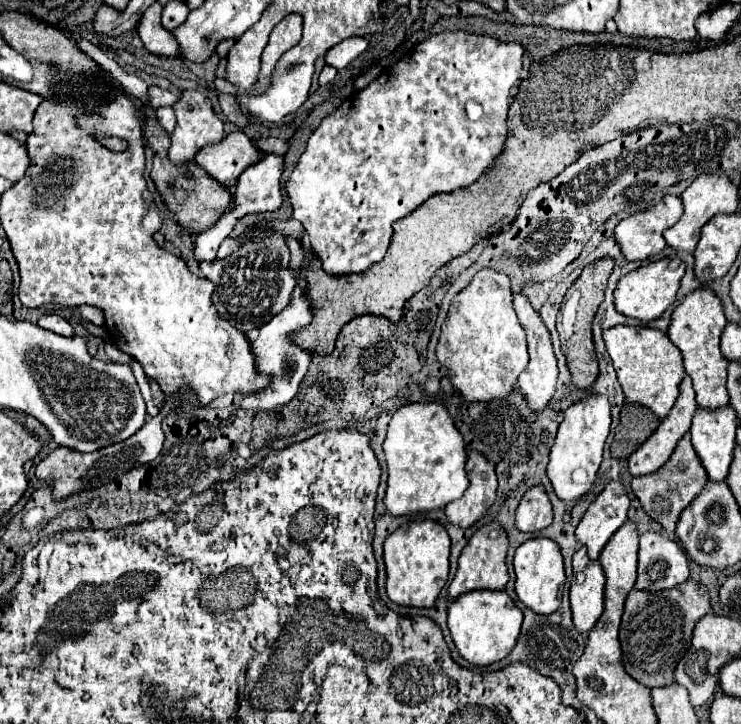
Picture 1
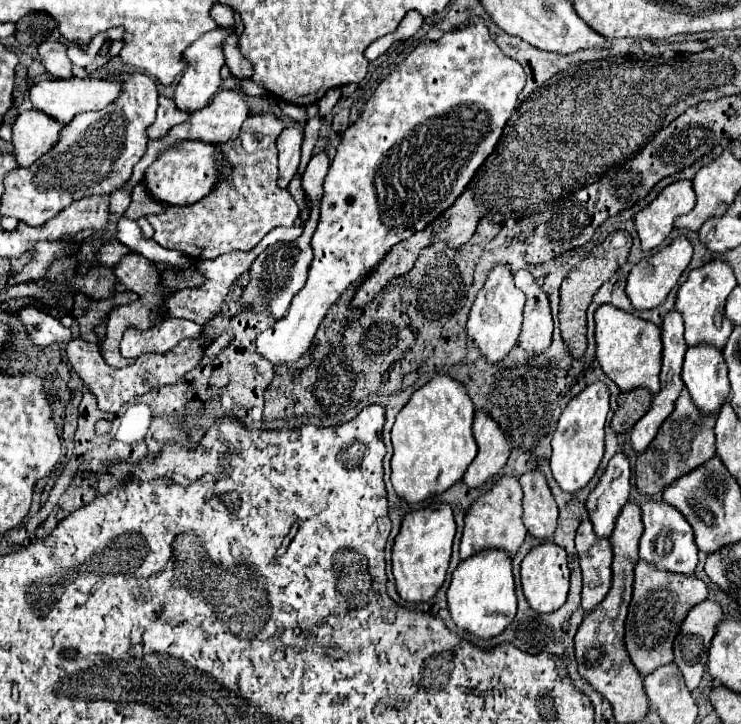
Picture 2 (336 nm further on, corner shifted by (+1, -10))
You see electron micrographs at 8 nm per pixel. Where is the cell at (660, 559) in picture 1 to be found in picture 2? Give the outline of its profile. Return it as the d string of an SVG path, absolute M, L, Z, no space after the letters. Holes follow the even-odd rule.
M652 497L642 507L642 521L644 521L644 535L640 539L640 559L648 561L650 565L658 567L660 571L672 571L672 573L694 573L698 563L698 547L694 543L694 533L690 523L684 519L684 515L670 507L660 497Z

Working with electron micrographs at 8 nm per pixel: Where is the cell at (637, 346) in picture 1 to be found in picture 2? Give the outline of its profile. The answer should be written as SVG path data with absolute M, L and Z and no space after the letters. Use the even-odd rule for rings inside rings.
M604 303L596 309L594 321L596 321L596 359L602 371L622 391L630 391L634 387L648 387L656 395L660 391L658 375L662 359L660 327L656 327L652 321L626 313L610 303Z

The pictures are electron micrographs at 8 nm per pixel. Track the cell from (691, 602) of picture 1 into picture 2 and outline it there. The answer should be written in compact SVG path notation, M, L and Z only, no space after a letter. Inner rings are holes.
M636 563L636 579L634 579L634 595L628 609L626 619L626 649L630 653L632 663L642 675L654 671L654 667L668 665L672 655L672 643L680 631L680 625L688 611L704 601L708 595L708 587L696 575L678 575L670 571L658 571L650 567L650 563Z

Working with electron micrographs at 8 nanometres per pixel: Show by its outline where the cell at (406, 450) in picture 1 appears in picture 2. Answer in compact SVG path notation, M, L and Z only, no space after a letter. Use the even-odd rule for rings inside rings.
M434 375L424 387L412 393L410 401L396 415L396 423L392 427L392 485L396 493L408 503L420 503L436 493L444 493L456 481L462 479L466 467L474 461L478 447L472 435L472 419L474 419L474 403L470 403L470 395L464 383L452 379L450 375Z

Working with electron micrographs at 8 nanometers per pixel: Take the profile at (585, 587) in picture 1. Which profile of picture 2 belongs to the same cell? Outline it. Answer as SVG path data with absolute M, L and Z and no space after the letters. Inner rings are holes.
M584 519L576 531L576 551L584 577L582 607L586 611L592 611L610 591L612 545L610 539L594 535L590 519Z

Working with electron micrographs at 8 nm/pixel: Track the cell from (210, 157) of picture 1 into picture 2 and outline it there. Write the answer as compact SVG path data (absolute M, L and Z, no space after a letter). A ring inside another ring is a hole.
M192 139L174 143L166 151L162 151L156 157L156 161L146 169L146 175L144 175L146 191L150 191L158 199L158 203L166 203L172 207L192 205L202 197L206 197L216 187L216 183L220 181L220 163L224 167L230 167L226 159L220 159L220 157L222 155L210 143L192 141Z

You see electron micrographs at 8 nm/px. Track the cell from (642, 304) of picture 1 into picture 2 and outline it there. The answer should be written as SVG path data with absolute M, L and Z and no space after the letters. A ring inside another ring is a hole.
M680 235L670 245L666 245L658 253L654 253L652 257L642 259L640 263L636 263L632 267L632 271L628 273L628 285L626 285L626 293L632 301L632 305L636 309L654 309L654 307L658 307L666 299L666 295L672 291L672 287L678 283L678 279L680 279L682 271L688 267L690 259L692 259L692 243L684 235ZM648 267L652 271L644 273L644 269L648 269Z

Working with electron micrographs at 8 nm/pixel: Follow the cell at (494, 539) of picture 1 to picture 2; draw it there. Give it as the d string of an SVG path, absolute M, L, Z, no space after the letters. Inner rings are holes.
M504 475L468 509L460 543L460 559L466 559L482 549L504 549L506 553L510 553L510 557L514 557L526 533L526 525L522 523L522 487L514 475Z

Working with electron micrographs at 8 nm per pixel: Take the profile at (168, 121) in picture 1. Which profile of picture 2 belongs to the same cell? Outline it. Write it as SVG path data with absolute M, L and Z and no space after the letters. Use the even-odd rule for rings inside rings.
M158 97L158 113L156 113L156 139L162 139L170 133L172 127L180 125L188 119L188 113L182 113L174 107L174 101L168 97Z

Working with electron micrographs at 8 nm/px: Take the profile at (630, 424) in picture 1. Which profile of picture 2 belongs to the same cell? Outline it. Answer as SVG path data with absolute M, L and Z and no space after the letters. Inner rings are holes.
M636 387L632 391L620 393L618 397L618 409L612 415L612 429L614 433L626 433L632 429L632 425L650 409L652 393L646 387Z

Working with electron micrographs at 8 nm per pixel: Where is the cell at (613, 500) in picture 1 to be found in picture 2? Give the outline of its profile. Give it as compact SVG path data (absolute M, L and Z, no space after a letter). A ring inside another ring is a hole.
M616 453L586 501L586 509L590 513L590 521L594 525L596 535L610 537L616 517L628 501L628 495L630 463L624 453Z

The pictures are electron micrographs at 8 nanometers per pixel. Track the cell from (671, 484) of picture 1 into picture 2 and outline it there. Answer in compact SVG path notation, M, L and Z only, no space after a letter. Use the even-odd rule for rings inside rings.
M684 389L674 403L672 415L666 417L662 429L658 429L658 435L652 439L650 447L636 461L638 491L648 497L660 497L664 487L668 487L674 479L712 459L716 455L714 423L716 415L698 415L698 407L690 403L690 395L686 395Z

